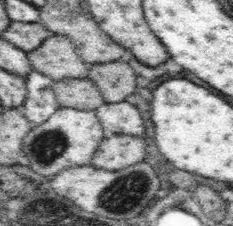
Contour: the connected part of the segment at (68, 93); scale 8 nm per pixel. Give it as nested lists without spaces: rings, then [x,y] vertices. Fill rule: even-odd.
[[[87,76],[82,79],[64,78],[55,82],[54,89],[59,96],[59,104],[67,108],[93,110],[103,105],[103,95],[97,85]]]

